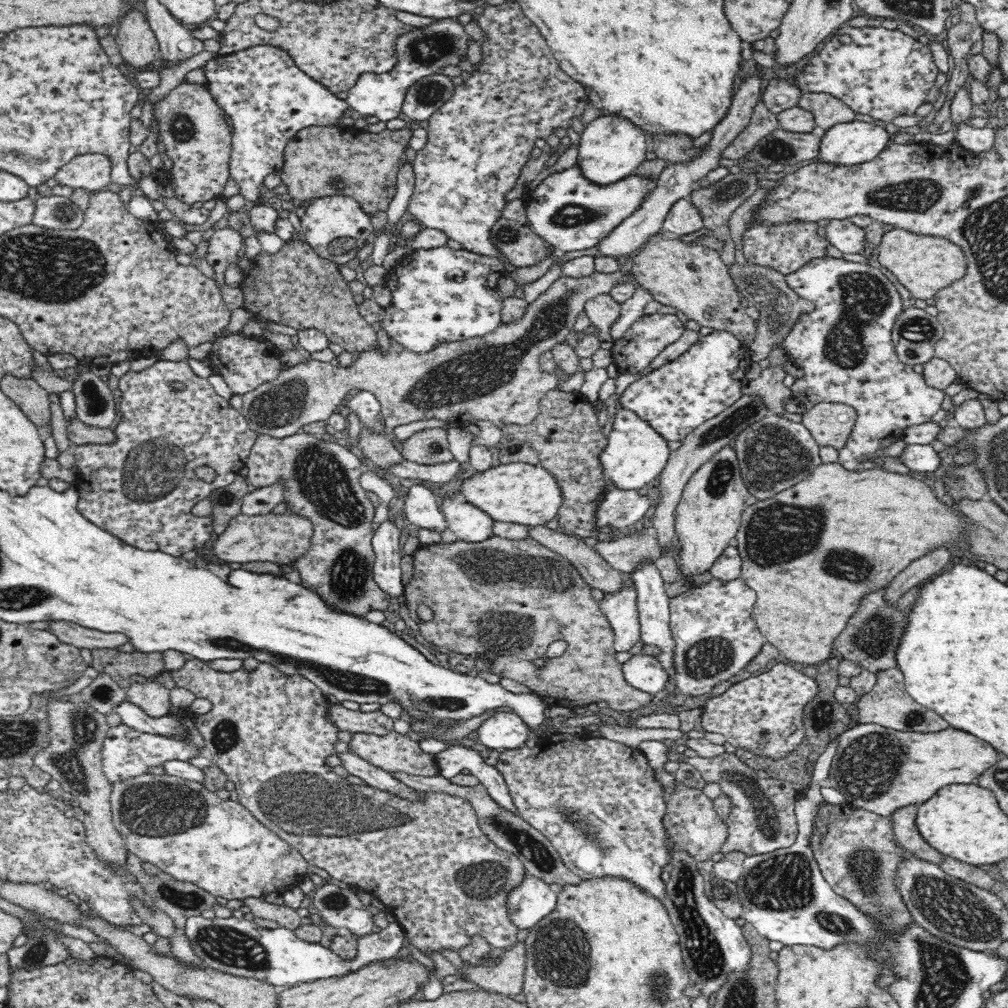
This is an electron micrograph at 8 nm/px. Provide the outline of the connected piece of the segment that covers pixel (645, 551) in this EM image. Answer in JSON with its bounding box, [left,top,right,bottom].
[594,526,681,573]

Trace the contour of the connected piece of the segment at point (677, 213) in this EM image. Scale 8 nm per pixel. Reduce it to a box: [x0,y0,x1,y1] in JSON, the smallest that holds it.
[658,198,704,236]

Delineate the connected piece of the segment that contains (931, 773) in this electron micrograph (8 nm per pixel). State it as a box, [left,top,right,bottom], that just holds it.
[826,723,1002,818]

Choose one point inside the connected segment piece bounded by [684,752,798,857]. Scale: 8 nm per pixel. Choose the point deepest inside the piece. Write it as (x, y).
(762, 819)

